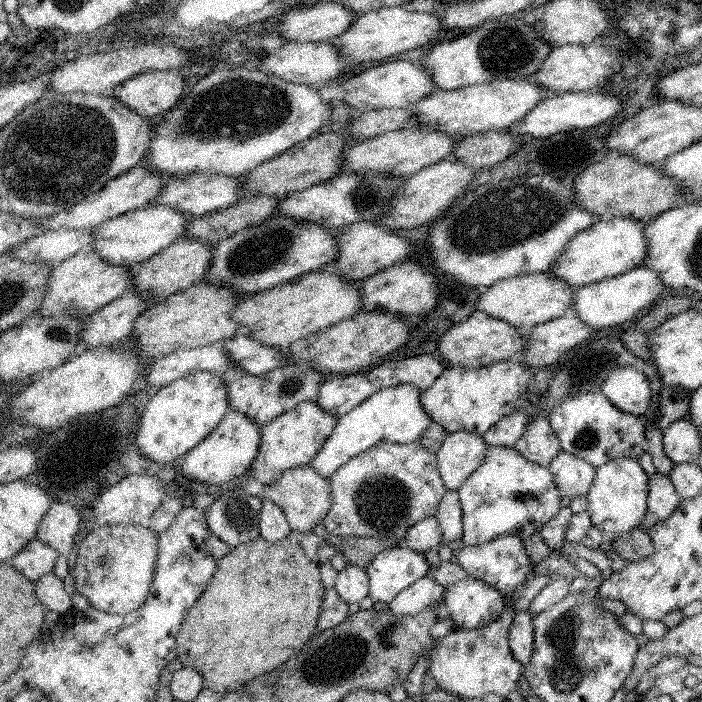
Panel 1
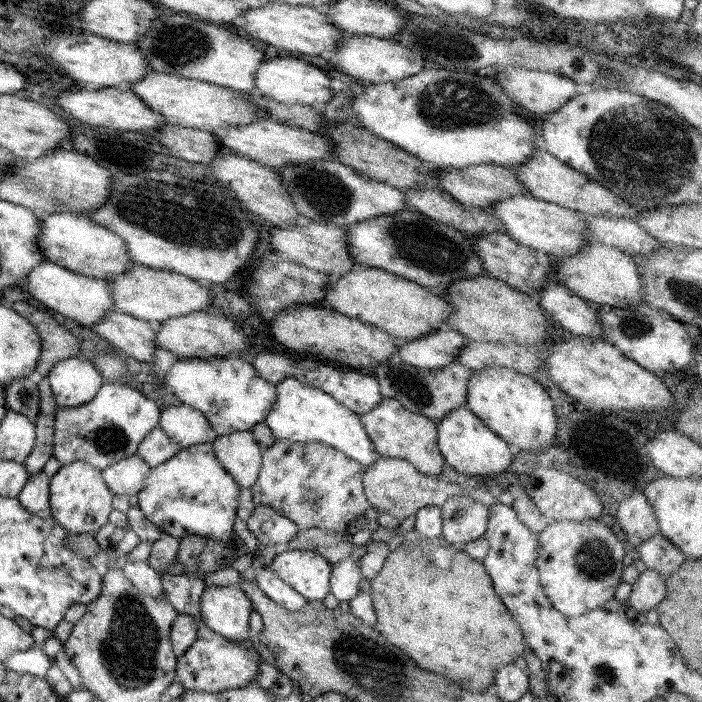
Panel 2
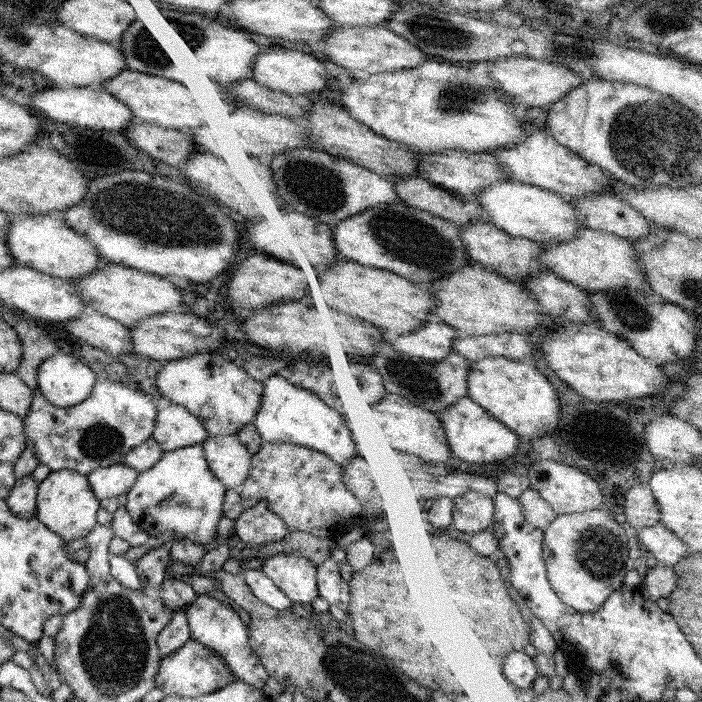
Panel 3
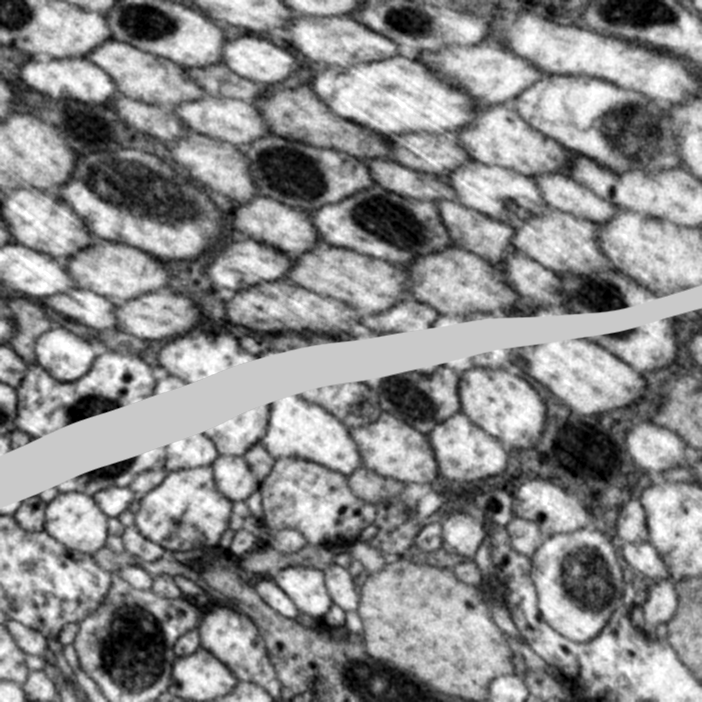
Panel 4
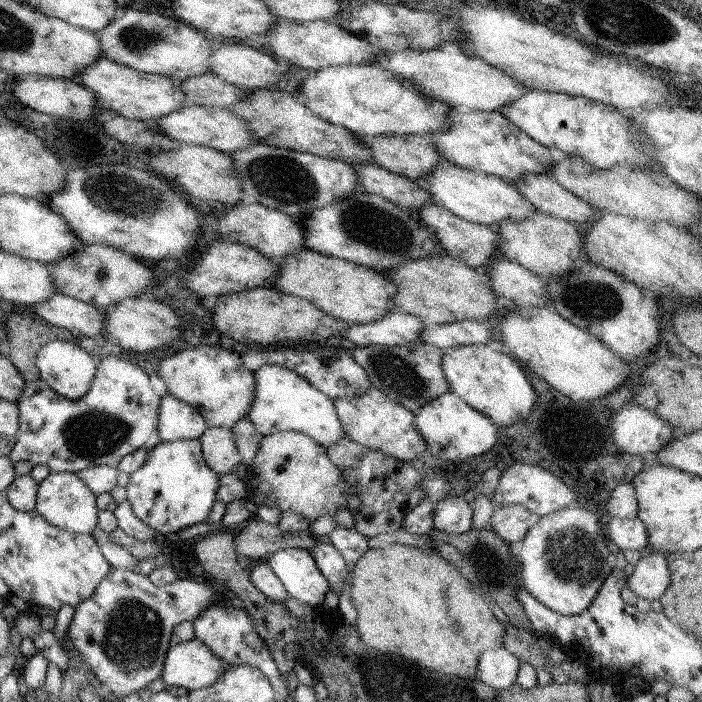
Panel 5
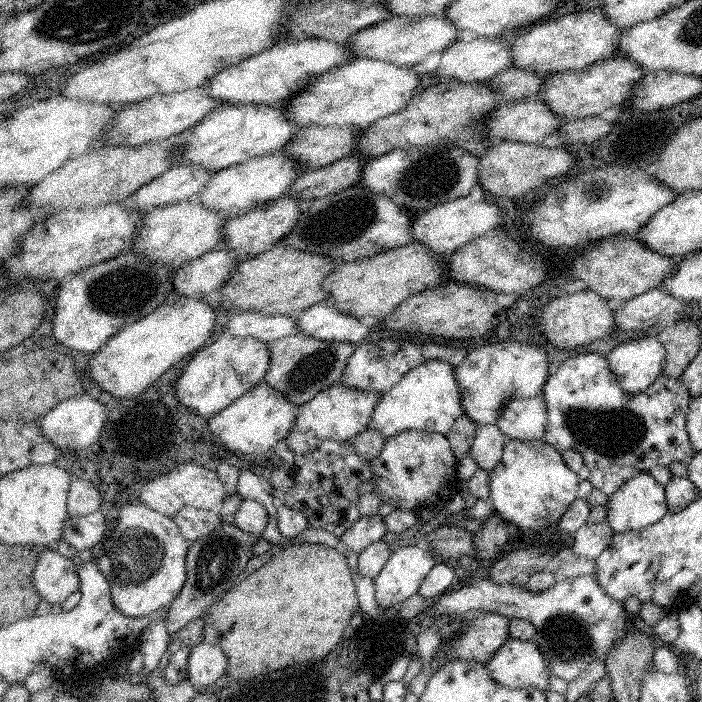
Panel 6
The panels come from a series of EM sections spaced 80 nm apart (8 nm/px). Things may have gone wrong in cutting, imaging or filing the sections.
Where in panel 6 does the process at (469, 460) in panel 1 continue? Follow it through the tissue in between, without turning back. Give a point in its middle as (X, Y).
(487, 444)

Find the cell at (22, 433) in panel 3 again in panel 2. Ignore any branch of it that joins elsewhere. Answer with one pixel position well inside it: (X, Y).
(15, 440)

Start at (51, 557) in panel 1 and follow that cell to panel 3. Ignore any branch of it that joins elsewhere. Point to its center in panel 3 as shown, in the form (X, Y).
(658, 541)

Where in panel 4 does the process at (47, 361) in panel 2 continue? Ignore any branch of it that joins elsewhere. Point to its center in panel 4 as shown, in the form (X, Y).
(33, 323)

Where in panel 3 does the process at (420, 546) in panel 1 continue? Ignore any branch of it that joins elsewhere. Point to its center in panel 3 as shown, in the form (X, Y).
(258, 526)

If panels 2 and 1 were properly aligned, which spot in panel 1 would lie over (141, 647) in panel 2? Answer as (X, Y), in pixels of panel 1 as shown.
(560, 647)

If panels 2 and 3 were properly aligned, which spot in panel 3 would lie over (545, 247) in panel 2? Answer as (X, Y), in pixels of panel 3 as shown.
(553, 243)

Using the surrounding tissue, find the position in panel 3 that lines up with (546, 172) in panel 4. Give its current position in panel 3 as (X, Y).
(561, 180)

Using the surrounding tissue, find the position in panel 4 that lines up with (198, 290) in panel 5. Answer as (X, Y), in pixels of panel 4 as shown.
(195, 279)

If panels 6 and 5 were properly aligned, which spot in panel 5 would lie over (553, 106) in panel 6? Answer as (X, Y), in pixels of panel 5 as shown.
(148, 106)

